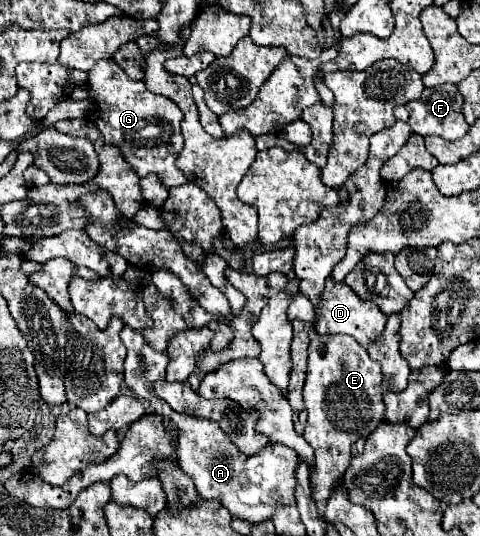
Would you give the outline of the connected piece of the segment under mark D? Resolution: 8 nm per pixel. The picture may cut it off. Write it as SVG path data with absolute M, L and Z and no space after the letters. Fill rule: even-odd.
M331 278L325 282L323 294L319 304L315 306L315 330L319 334L349 334L353 336L363 348L369 348L375 338L383 332L387 324L387 316L375 308L373 302L363 302L353 294L353 290L347 284L337 284Z

